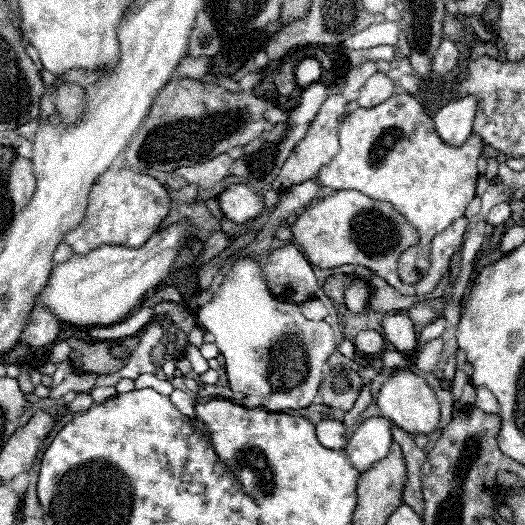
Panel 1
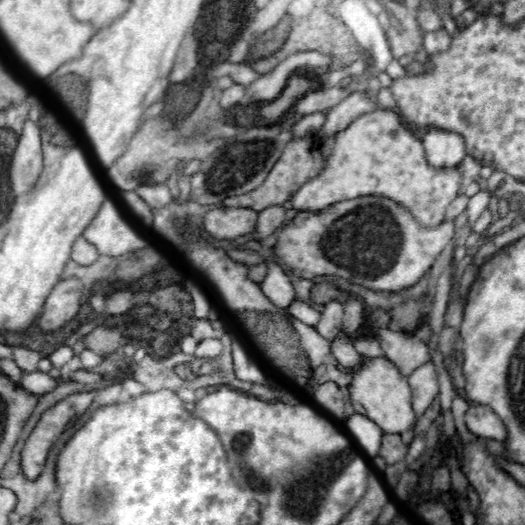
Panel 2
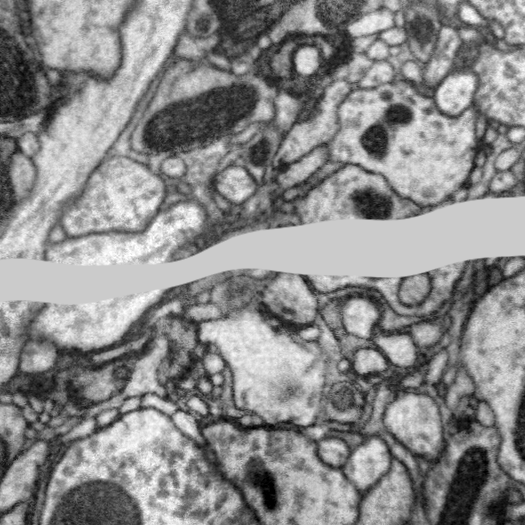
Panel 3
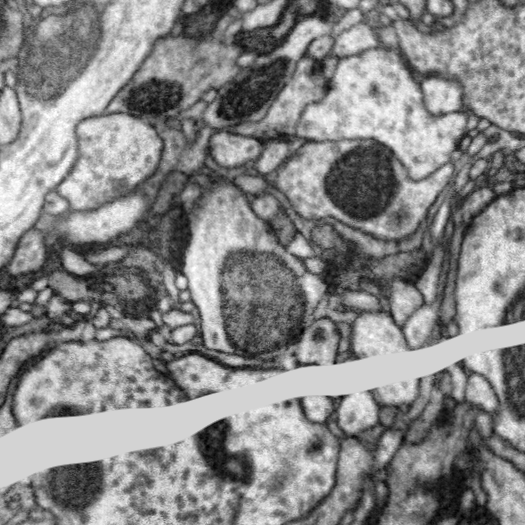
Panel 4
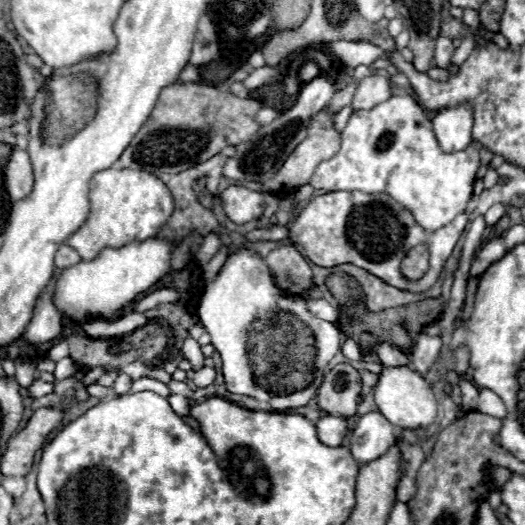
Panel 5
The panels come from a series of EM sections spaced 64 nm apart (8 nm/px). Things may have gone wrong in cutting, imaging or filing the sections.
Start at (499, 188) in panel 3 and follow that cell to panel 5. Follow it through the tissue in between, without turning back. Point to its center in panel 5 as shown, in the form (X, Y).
(493, 216)

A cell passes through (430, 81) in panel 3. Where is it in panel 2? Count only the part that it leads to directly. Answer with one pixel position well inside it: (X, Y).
(436, 42)

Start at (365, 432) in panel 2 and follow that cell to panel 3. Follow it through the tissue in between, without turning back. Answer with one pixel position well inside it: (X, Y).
(369, 460)

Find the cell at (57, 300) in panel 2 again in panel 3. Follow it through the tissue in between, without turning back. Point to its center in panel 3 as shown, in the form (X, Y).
(39, 357)

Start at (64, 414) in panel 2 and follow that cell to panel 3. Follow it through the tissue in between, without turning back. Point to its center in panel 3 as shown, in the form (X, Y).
(17, 484)

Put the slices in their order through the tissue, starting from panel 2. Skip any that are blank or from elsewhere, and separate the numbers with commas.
2, 4, 5, 1, 3

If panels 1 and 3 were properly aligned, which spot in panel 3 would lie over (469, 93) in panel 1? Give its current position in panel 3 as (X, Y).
(467, 73)

